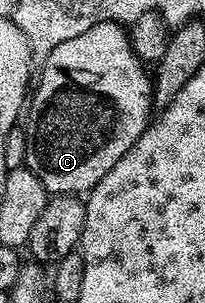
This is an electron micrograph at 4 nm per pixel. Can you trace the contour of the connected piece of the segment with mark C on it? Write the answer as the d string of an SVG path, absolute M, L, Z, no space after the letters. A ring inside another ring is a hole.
M117 22L93 24L89 32L81 32L81 36L73 36L73 40L57 44L57 48L53 48L53 52L49 52L42 62L43 71L40 74L38 71L25 114L25 165L39 177L48 195L83 196L146 132L153 114L153 78L145 63L133 52L128 31Z

